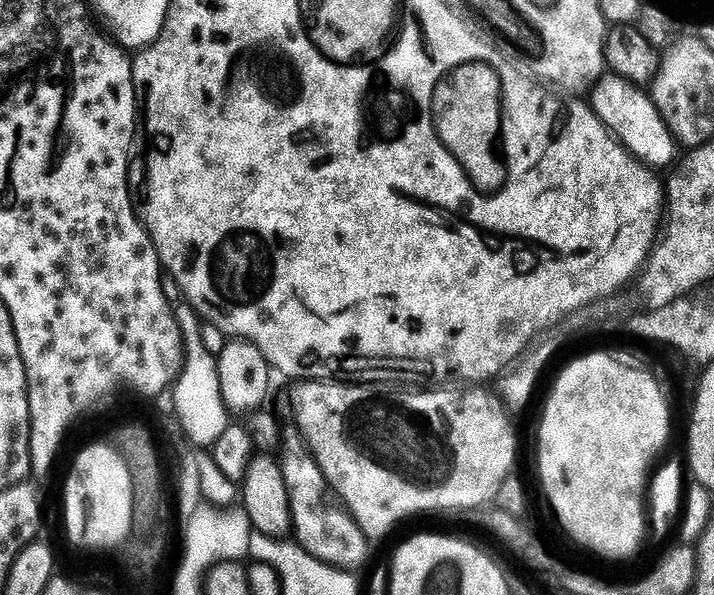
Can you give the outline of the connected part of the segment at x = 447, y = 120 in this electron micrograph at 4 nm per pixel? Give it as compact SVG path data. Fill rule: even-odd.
M464 64L452 72L452 80L436 92L436 120L440 120L440 136L448 140L448 148L464 160L464 168L476 176L476 184L480 188L500 188L500 180L504 180L504 168L500 168L500 160L492 156L492 144L496 144L496 124L500 124L500 84L496 84L496 76L492 76L492 67L488 64Z

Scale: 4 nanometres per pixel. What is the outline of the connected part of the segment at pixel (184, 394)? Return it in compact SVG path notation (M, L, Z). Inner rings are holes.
M187 302L177 303L174 311L180 333L184 335L186 353L184 369L174 385L175 419L184 428L187 439L197 444L197 449L208 450L218 442L218 438L222 438L222 434L226 434L230 423L230 413L222 398L222 382L218 378L217 357L204 345L204 336L200 333L200 313Z

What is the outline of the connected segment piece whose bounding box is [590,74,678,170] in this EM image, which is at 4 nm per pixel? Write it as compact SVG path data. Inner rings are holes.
M608 74L592 89L590 102L597 118L641 164L652 170L661 170L675 162L678 153L676 139L672 137L672 131L666 126L651 95L643 87L637 87L615 74Z

